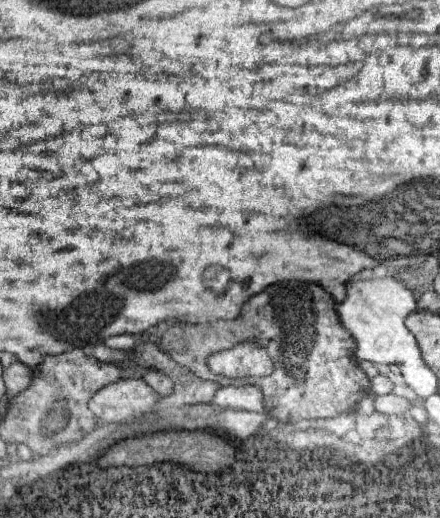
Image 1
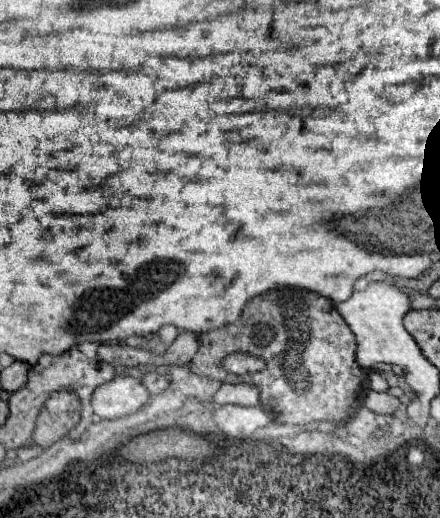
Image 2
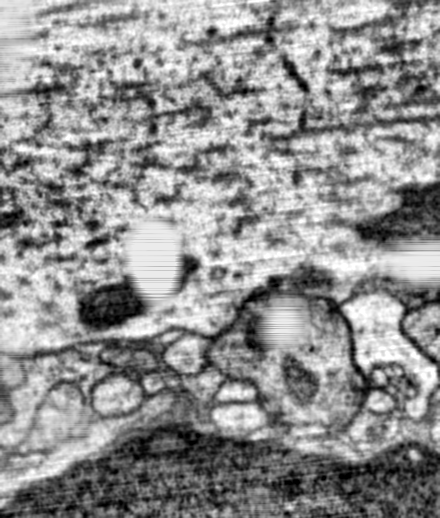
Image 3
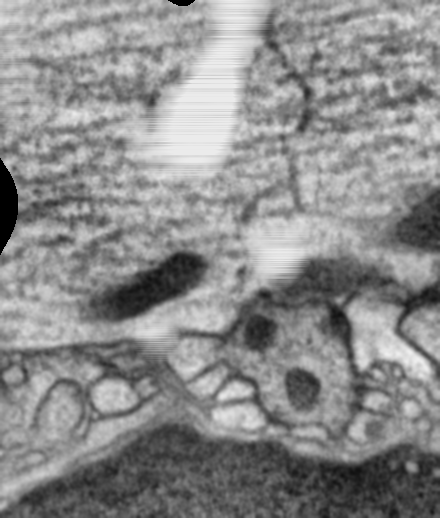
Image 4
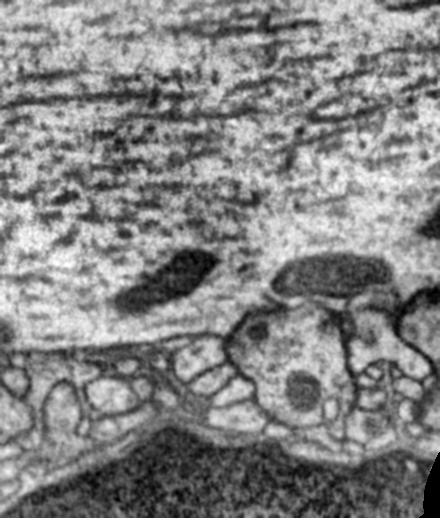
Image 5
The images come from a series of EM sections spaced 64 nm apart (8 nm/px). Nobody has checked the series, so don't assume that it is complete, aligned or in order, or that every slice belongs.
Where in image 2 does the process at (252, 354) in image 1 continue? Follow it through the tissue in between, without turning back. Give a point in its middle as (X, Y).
(238, 363)

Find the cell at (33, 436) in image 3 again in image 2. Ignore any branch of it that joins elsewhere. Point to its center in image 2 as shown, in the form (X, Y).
(61, 412)

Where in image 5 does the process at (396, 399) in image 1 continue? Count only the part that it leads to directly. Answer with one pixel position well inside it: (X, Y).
(367, 400)

